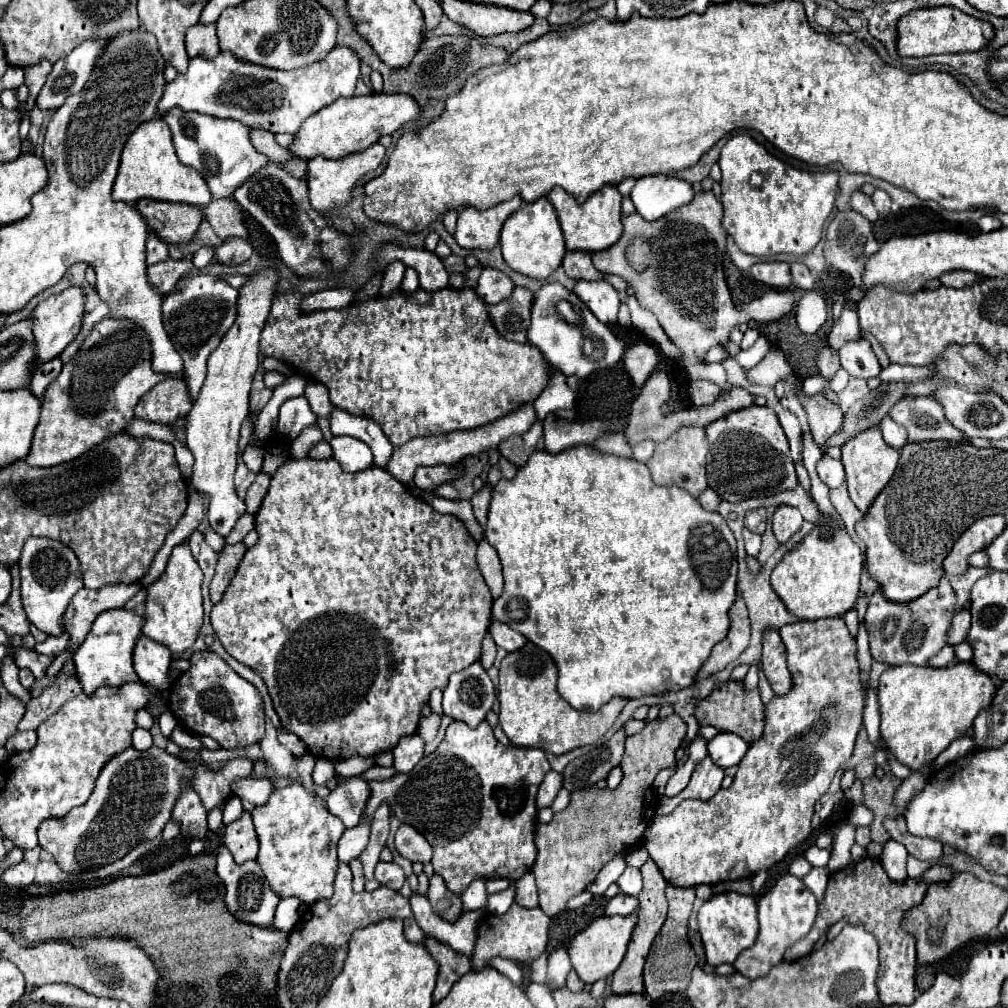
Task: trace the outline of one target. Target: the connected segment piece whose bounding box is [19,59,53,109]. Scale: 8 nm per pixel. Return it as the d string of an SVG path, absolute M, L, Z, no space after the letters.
M47 59L39 61L39 63L33 65L33 67L25 67L25 79L27 79L25 83L27 83L31 95L29 95L29 101L27 101L25 105L19 105L19 109L21 109L21 107L33 109L33 105L35 105L35 95L41 91L43 83L47 81L47 75L51 73L51 67L53 67L53 63L47 61Z

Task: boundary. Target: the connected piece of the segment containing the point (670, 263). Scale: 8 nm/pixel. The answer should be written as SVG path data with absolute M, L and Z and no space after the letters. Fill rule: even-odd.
M701 191L693 197L691 203L671 211L657 221L643 221L639 213L623 217L625 231L621 239L611 247L593 253L591 259L597 271L623 277L633 289L641 307L655 313L669 341L681 351L679 365L689 379L707 379L723 388L727 383L723 361L707 363L707 351L717 345L723 347L725 341L729 341L731 329L737 325L750 320L759 323L775 321L791 313L795 307L795 297L789 291L767 291L744 309L733 305L731 293L723 277L723 253L727 233L721 227L721 219L723 207L715 199L713 191ZM637 235L651 235L651 249L657 255L655 267L649 267L643 273L637 273L625 257L629 243L633 243Z

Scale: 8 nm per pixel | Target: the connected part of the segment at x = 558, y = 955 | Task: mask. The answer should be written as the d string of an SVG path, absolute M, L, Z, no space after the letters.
M561 947L555 953L549 955L549 965L547 965L547 977L549 977L549 987L553 991L559 991L565 987L565 979L571 971L571 961L567 955L567 949Z

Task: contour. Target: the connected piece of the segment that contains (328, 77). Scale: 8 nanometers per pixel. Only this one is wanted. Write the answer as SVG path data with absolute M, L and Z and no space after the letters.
M335 47L321 61L299 69L281 71L255 63L239 61L233 53L223 51L213 59L189 59L185 75L177 75L165 85L157 111L165 113L173 107L197 111L221 119L237 119L251 129L267 129L271 133L297 133L307 117L331 105L339 97L353 97L361 75L359 57L349 47Z

